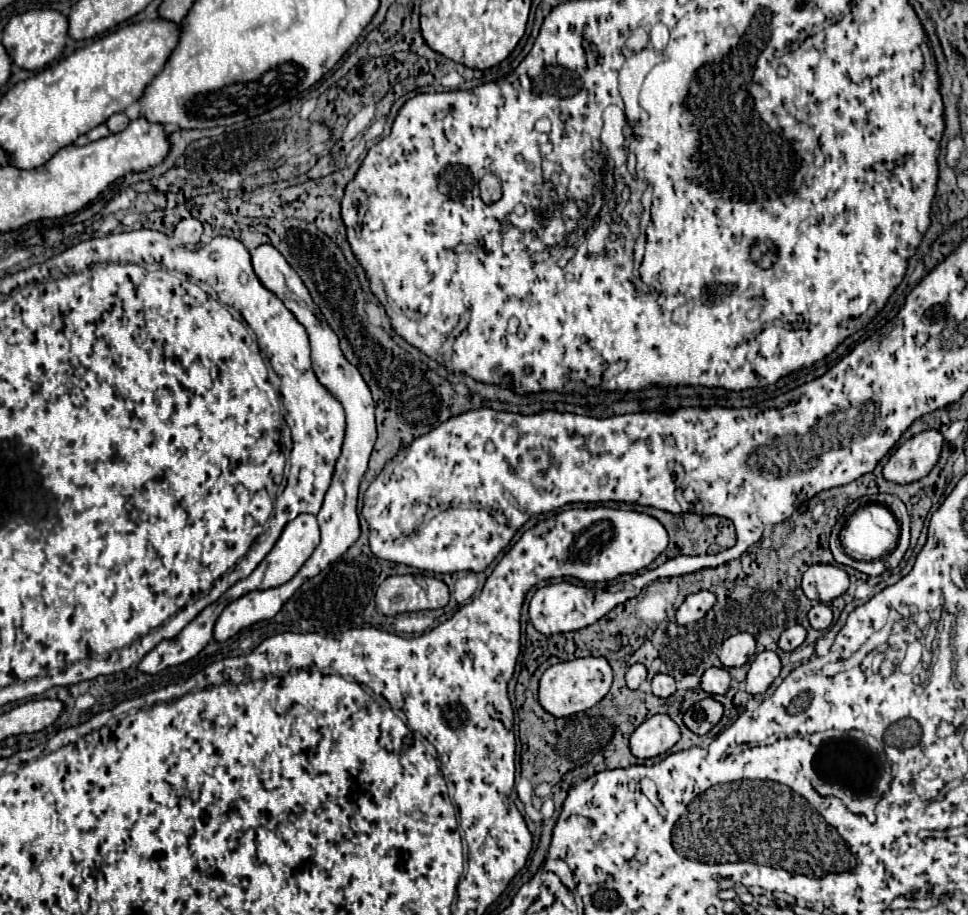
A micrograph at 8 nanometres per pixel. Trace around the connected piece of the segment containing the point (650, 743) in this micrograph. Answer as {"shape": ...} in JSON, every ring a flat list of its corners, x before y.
{"shape":[[657,714,647,718,633,734,631,734,631,752,639,760,655,758,665,754,679,742,679,726,665,714]]}

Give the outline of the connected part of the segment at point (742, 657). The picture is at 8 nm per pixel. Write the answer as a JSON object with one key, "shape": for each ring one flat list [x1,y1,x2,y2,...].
{"shape":[[747,632,727,638,719,650,719,660,725,668,743,666,755,654,755,638]]}

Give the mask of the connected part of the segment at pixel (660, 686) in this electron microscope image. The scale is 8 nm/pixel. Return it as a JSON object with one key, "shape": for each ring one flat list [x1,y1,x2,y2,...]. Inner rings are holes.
{"shape":[[657,674,653,680,653,694,659,696,659,698,669,698,675,694,675,680,667,674]]}

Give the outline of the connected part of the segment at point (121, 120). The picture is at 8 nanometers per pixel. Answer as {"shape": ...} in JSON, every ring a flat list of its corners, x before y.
{"shape":[[119,112,119,114,113,114,105,124,107,124,107,128,113,132,113,134,117,134,117,132,123,132,127,126,129,126,129,118,123,114,123,112]]}

